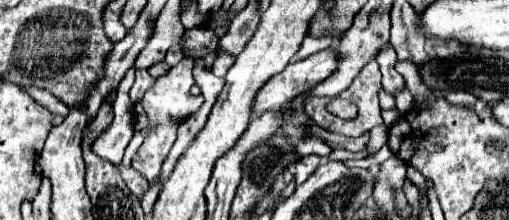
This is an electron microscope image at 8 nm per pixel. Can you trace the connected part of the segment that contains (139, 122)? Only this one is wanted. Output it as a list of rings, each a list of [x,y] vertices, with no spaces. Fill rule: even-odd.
[[[187,57],[176,66],[172,67],[165,77],[157,79],[157,84],[152,86],[144,98],[134,106],[134,128],[136,130],[142,130],[144,126],[156,126],[156,130],[146,136],[144,144],[140,146],[140,150],[136,152],[136,156],[132,158],[132,166],[146,178],[146,180],[154,180],[158,174],[160,174],[160,168],[162,168],[162,162],[164,158],[168,156],[174,140],[176,140],[176,120],[178,118],[186,118],[190,116],[192,112],[196,112],[204,98],[202,96],[192,96],[190,94],[190,88],[194,84],[194,78],[192,78],[192,68],[194,67],[194,59]]]

